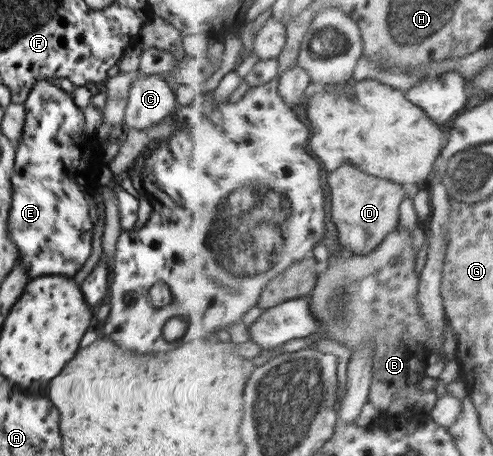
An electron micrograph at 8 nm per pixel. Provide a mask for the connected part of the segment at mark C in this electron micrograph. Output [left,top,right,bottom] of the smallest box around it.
[122,75,185,130]

